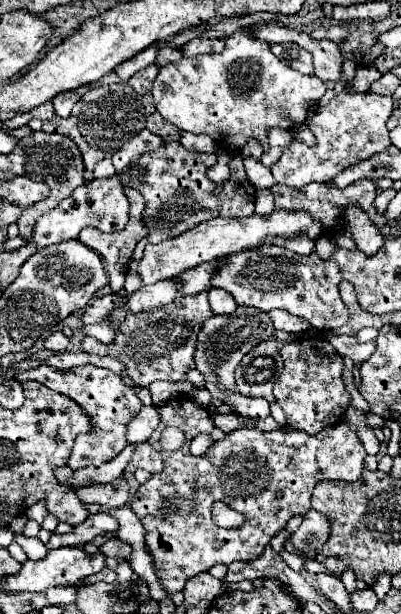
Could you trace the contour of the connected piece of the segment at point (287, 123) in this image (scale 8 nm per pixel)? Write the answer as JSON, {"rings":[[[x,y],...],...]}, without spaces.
{"rings":[[[234,32],[226,38],[226,46],[220,54],[200,54],[192,58],[180,58],[178,62],[172,62],[170,66],[160,68],[158,80],[154,80],[152,96],[156,110],[172,122],[178,130],[186,130],[192,134],[208,134],[222,150],[236,152],[240,150],[246,140],[258,138],[268,148],[266,132],[272,126],[278,128],[296,128],[298,124],[304,124],[306,110],[310,102],[318,102],[326,92],[326,84],[318,76],[306,76],[298,74],[290,66],[282,64],[270,50],[270,44],[248,36],[246,32]]]}

